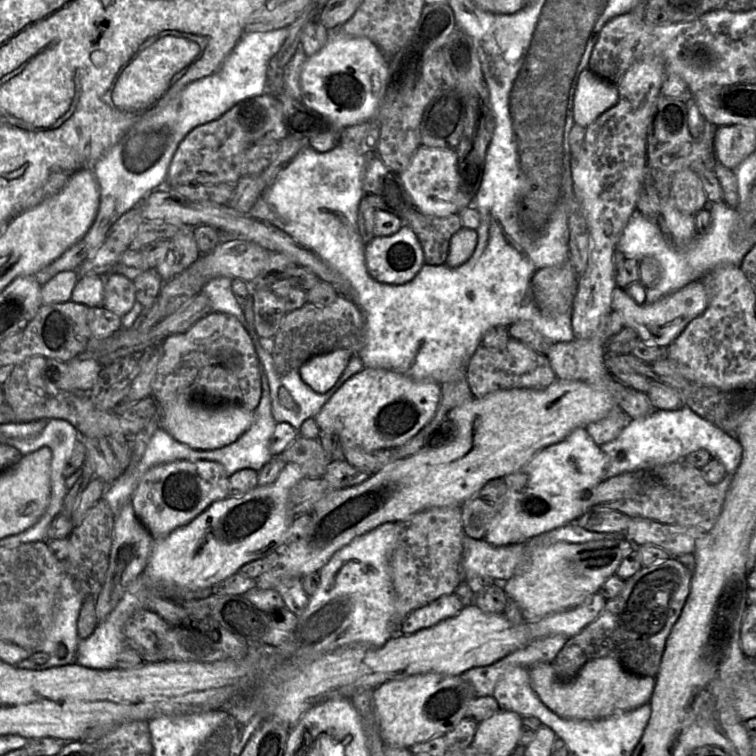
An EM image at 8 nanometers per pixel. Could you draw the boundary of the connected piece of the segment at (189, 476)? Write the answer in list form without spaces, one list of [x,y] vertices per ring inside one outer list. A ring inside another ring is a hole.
[[[179,460],[150,468],[140,480],[131,503],[141,523],[154,538],[163,538],[191,522],[216,501],[229,497],[229,476],[224,467],[209,460]]]

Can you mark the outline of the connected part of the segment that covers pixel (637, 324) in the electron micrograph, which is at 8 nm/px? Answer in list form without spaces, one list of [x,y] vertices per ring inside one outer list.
[[[702,279],[696,280],[653,303],[636,303],[624,289],[615,287],[612,292],[611,309],[618,312],[624,327],[632,328],[638,338],[660,348],[670,345],[696,317],[708,306],[708,294]]]

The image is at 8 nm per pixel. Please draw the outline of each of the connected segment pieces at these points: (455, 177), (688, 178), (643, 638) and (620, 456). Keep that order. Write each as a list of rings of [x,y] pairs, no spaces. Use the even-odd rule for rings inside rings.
[[[420,145],[407,168],[398,175],[415,208],[427,215],[445,217],[458,214],[472,205],[472,198],[461,188],[458,157],[454,149]]]
[[[690,169],[679,171],[672,179],[670,196],[683,213],[695,215],[708,202],[703,182]]]
[[[668,557],[662,562],[641,569],[625,581],[624,588],[614,598],[607,600],[597,618],[582,631],[569,638],[551,662],[556,676],[561,680],[574,678],[581,668],[591,660],[613,658],[631,672],[640,676],[657,675],[666,641],[677,622],[690,593],[693,573],[677,557]]]
[[[688,407],[678,410],[654,410],[650,415],[643,418],[633,418],[624,426],[621,433],[612,441],[600,446],[601,451],[608,458],[608,466],[604,480],[636,470],[649,470],[652,467],[662,467],[683,460],[689,453],[699,449],[707,450],[712,459],[720,461],[726,468],[726,474],[734,475],[742,461],[743,448],[739,441],[703,419]]]

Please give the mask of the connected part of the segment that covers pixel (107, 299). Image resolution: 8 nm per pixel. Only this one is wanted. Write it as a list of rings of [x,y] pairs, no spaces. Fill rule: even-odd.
[[[112,273],[105,281],[102,306],[122,317],[133,307],[135,296],[133,281],[123,274]]]

